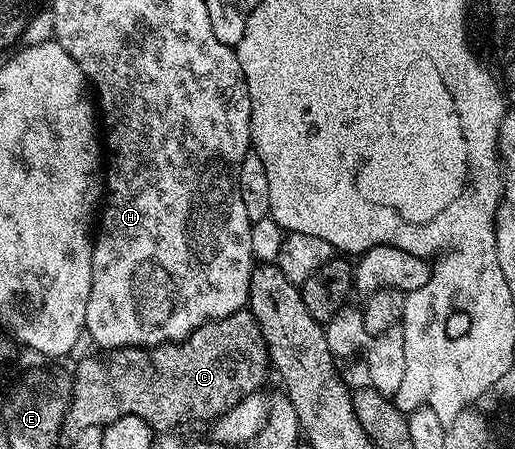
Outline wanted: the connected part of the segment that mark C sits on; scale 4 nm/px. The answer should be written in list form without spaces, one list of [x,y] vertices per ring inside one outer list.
[[[249,309],[237,310],[234,314],[228,314],[226,318],[215,318],[206,320],[199,328],[195,328],[187,337],[179,342],[164,342],[158,346],[119,346],[106,349],[101,354],[89,354],[81,362],[81,375],[78,373],[73,380],[73,398],[69,401],[69,410],[65,414],[64,429],[69,432],[76,432],[83,428],[104,428],[111,425],[119,416],[139,416],[139,420],[147,420],[147,424],[157,432],[173,432],[176,426],[189,426],[192,422],[212,423],[214,420],[227,413],[235,404],[239,404],[247,396],[258,393],[262,389],[265,377],[271,374],[271,363],[267,344],[263,340],[263,332],[255,320],[255,316]]]

